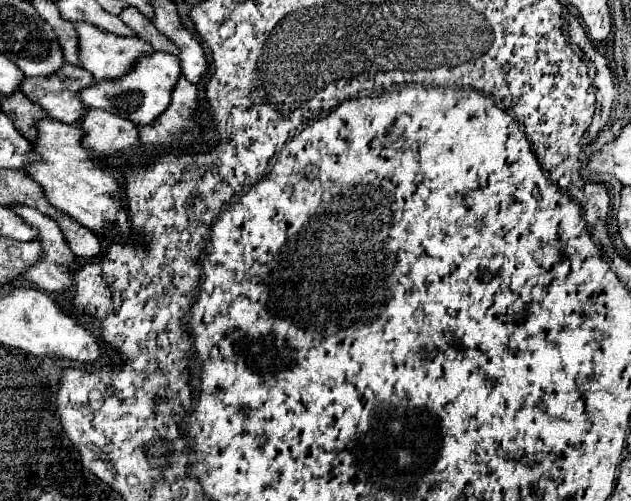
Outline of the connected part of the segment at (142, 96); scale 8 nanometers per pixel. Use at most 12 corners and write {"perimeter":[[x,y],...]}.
{"perimeter":[[169,53],[141,55],[127,75],[79,91],[137,125],[171,103],[181,75]]}

